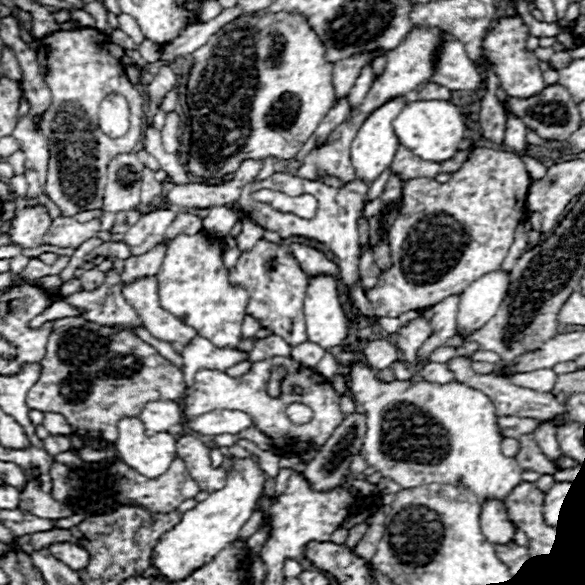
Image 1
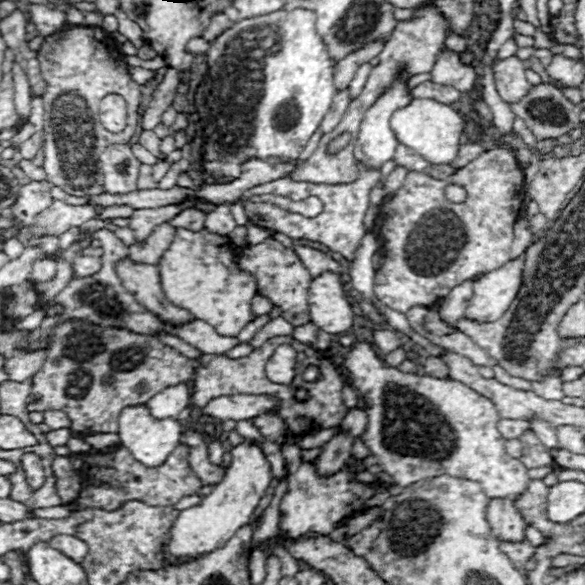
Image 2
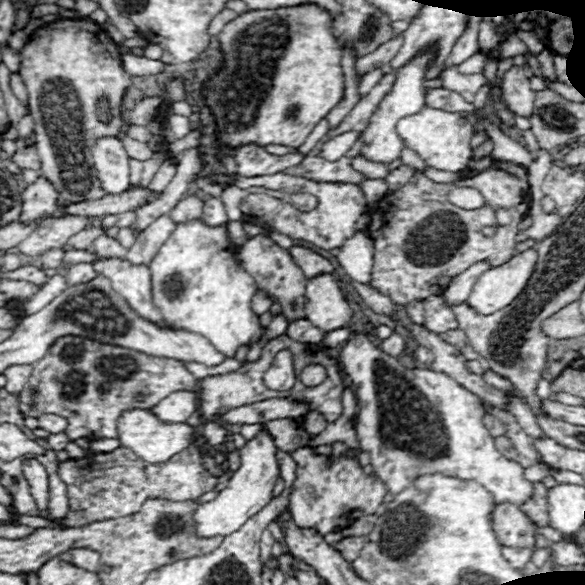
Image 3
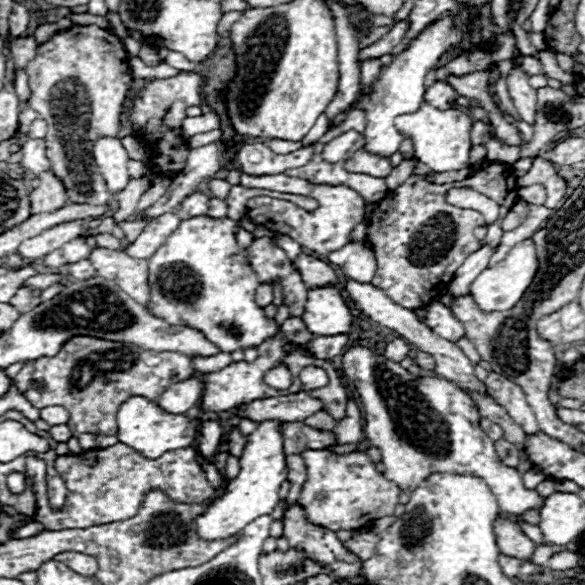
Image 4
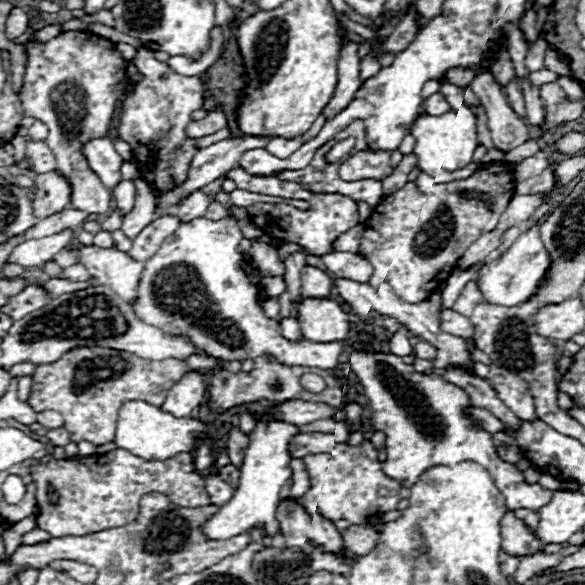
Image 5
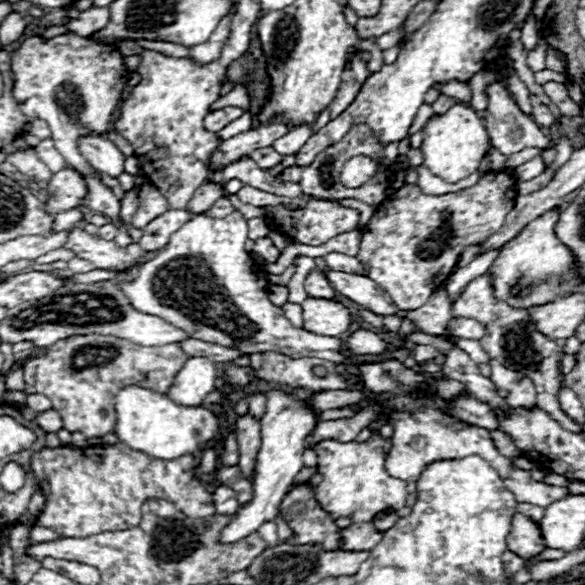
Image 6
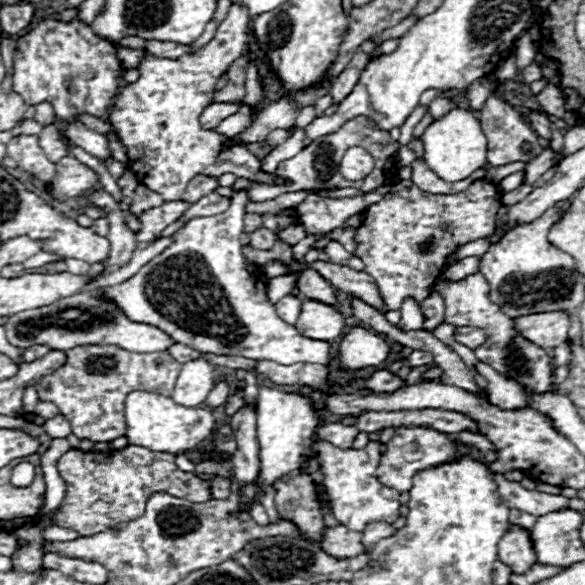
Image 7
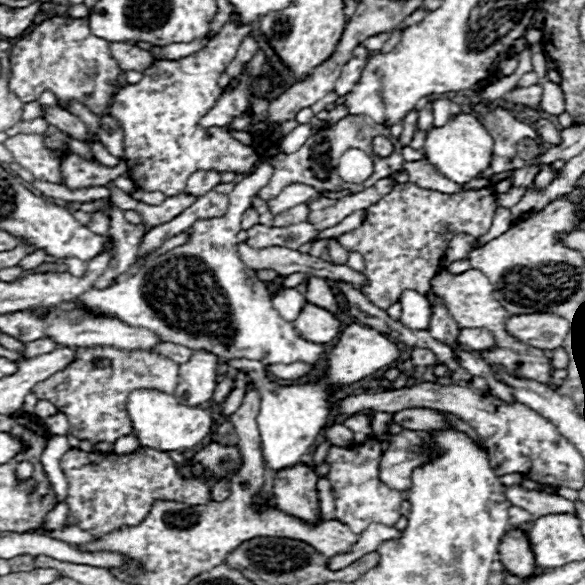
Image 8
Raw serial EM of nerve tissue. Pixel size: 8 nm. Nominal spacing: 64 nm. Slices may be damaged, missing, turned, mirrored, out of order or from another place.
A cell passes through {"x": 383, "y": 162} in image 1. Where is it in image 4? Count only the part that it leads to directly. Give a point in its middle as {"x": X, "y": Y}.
{"x": 400, "y": 89}

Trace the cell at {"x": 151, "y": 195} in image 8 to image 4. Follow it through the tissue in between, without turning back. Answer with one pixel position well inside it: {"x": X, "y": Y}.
{"x": 132, "y": 229}

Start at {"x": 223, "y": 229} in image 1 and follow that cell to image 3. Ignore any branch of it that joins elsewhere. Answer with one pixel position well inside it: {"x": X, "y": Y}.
{"x": 214, "y": 213}

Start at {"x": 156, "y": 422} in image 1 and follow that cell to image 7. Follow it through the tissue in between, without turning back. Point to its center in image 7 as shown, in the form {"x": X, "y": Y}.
{"x": 196, "y": 381}

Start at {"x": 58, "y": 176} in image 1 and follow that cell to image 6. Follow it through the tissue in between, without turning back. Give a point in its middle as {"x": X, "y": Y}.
{"x": 72, "y": 84}

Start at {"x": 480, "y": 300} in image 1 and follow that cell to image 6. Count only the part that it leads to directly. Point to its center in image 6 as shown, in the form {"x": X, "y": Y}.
{"x": 534, "y": 270}

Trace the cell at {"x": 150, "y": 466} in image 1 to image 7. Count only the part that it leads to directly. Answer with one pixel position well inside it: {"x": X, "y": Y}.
{"x": 155, "y": 422}

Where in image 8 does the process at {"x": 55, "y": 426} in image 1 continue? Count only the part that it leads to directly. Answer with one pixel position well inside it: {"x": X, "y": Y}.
{"x": 43, "y": 410}

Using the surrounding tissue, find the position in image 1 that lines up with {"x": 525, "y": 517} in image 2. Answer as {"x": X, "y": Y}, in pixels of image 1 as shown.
{"x": 520, "y": 525}

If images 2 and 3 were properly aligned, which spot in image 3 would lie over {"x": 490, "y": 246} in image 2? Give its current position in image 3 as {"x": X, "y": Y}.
{"x": 495, "y": 247}

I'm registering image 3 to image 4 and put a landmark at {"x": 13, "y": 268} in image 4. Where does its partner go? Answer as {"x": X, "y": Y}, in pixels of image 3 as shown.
{"x": 10, "y": 270}

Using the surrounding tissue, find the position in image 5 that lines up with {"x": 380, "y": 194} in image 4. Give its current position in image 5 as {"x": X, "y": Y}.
{"x": 378, "y": 200}

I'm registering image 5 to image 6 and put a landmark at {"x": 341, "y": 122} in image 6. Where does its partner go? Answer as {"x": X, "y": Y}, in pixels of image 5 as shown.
{"x": 338, "y": 119}

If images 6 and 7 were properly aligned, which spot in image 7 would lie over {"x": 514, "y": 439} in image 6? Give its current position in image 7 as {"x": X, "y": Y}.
{"x": 508, "y": 448}

